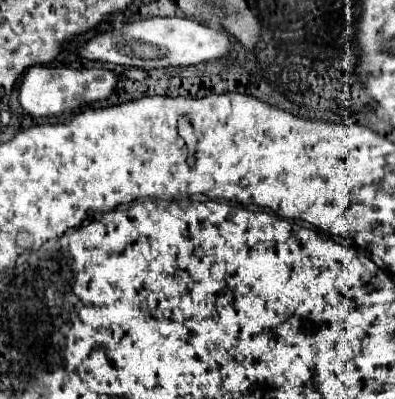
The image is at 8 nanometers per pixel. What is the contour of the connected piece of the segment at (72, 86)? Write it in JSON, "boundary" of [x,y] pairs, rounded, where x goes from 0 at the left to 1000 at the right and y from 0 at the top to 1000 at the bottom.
{"boundary":[[[76,168],[46,218],[46,248],[66,283],[86,293],[142,293],[157,278],[187,278],[233,253],[273,248],[299,208],[299,193],[273,173],[177,173],[177,168]]]}

